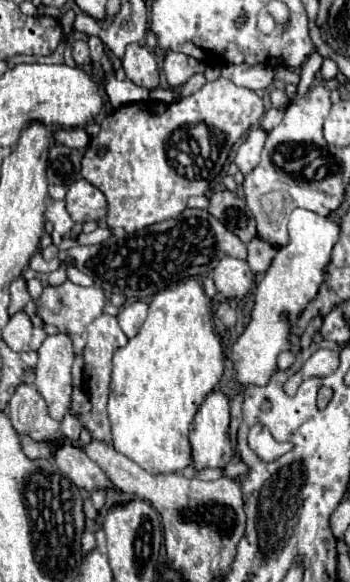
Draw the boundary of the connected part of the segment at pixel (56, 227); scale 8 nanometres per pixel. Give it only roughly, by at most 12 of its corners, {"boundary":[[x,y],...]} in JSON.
{"boundary":[[51,201],[47,219],[61,241],[71,237],[73,219],[65,201]]}

